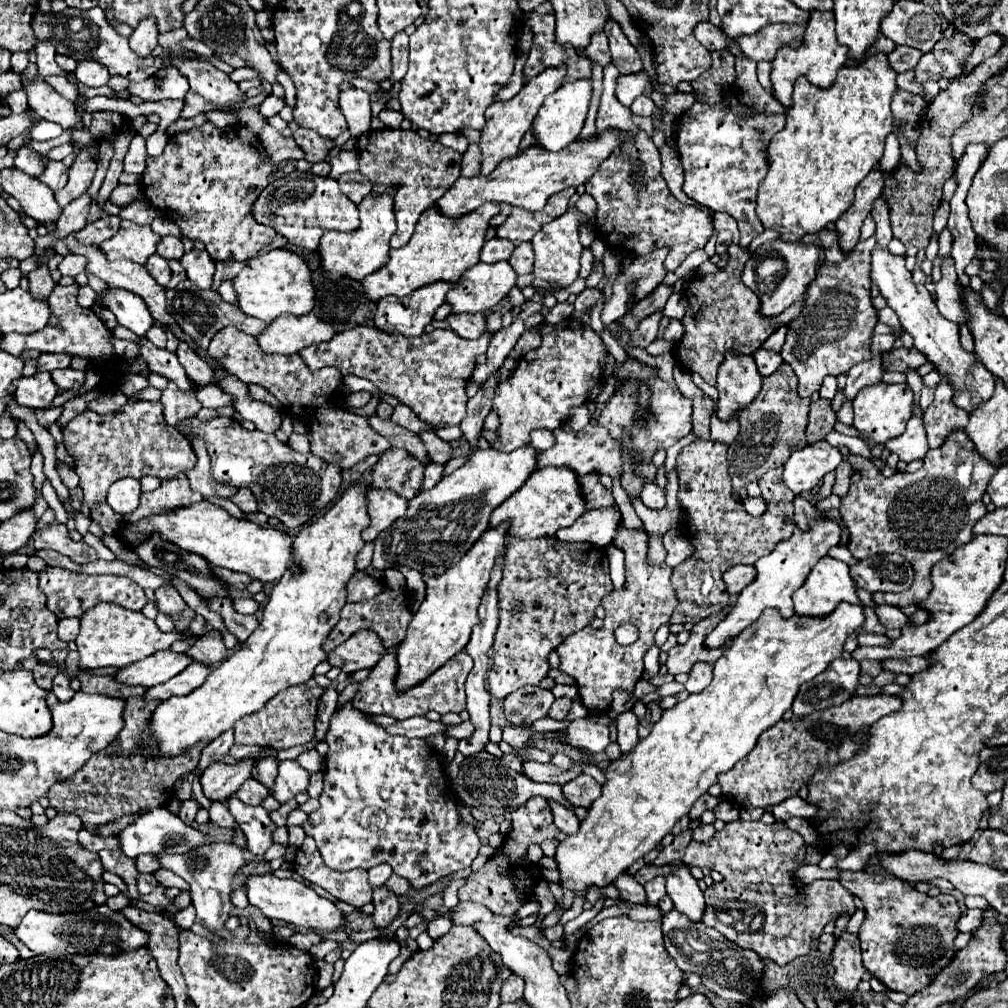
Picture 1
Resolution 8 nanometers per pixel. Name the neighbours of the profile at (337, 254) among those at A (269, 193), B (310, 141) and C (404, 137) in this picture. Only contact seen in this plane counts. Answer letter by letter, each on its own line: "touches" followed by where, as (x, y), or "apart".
A: touches (341, 231)
B: apart
C: touches (392, 210)

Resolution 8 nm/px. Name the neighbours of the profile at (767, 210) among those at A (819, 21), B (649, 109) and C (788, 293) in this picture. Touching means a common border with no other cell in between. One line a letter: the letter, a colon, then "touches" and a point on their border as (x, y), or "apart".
A: touches (812, 84)
B: apart
C: touches (788, 241)

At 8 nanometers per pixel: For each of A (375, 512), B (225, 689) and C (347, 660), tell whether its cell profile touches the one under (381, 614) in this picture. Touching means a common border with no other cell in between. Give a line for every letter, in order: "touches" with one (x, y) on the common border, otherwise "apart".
A: apart
B: touches (332, 629)
C: touches (359, 632)

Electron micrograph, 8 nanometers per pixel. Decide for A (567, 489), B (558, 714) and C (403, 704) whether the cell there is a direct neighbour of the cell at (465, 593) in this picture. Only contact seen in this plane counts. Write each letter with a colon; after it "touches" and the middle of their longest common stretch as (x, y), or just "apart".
A: touches (501, 523)
B: apart
C: touches (424, 679)

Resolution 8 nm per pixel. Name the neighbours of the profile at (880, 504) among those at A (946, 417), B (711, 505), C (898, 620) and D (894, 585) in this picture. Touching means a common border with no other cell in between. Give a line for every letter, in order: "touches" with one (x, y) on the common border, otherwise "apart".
A: touches (946, 439)
B: apart
C: touches (887, 603)
D: touches (891, 552)

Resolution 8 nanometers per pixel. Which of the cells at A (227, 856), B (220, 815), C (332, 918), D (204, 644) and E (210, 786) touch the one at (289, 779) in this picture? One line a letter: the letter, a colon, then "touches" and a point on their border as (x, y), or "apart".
A: apart
B: apart
C: apart
D: apart
E: apart

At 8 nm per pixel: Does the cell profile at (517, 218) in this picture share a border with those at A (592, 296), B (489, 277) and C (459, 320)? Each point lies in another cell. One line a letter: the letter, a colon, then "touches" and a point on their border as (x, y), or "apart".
A: apart
B: apart
C: apart

